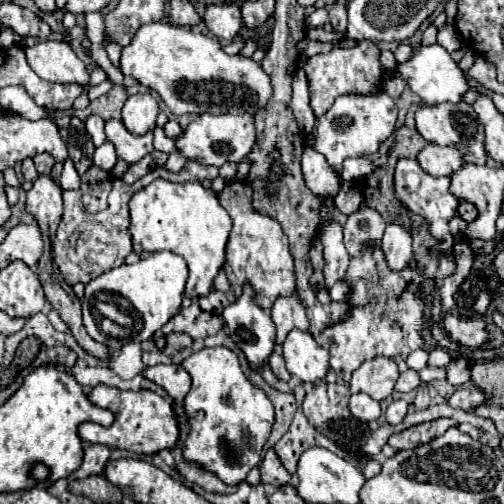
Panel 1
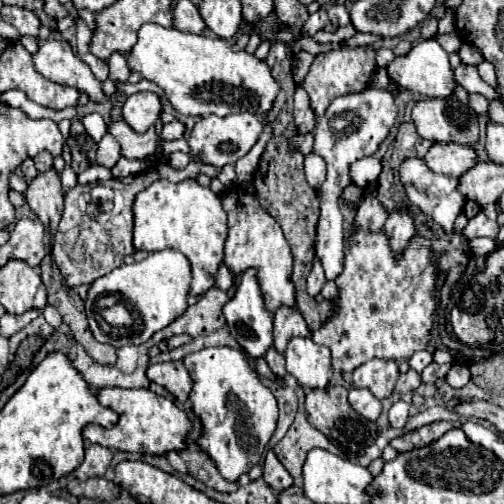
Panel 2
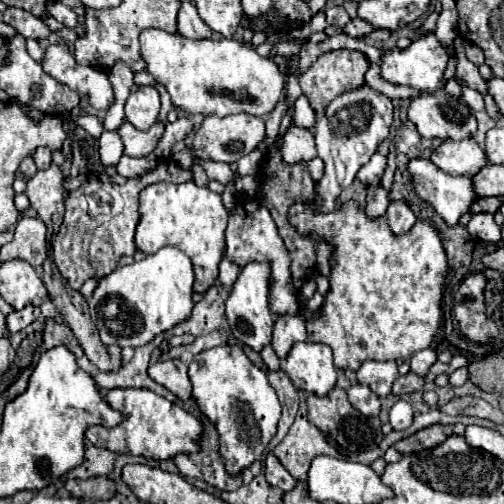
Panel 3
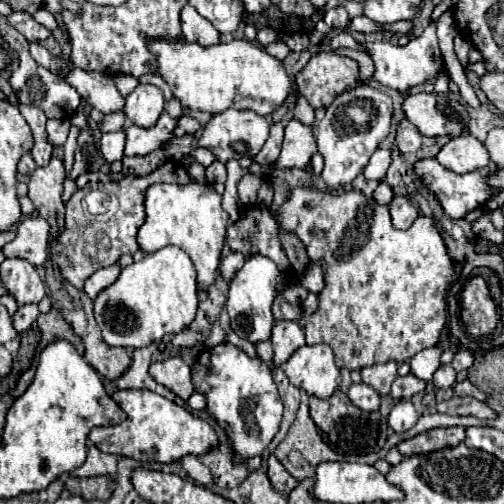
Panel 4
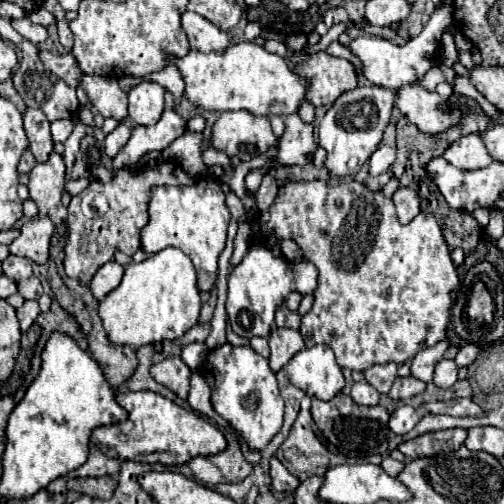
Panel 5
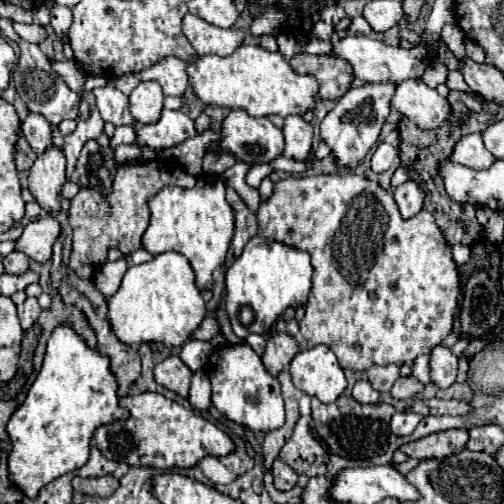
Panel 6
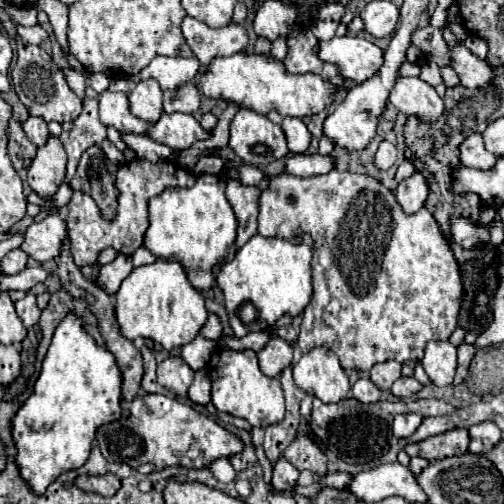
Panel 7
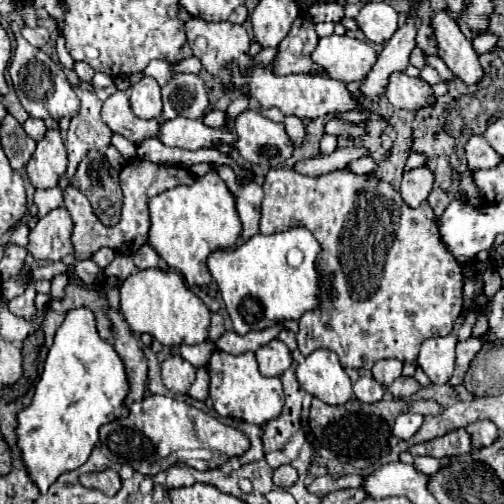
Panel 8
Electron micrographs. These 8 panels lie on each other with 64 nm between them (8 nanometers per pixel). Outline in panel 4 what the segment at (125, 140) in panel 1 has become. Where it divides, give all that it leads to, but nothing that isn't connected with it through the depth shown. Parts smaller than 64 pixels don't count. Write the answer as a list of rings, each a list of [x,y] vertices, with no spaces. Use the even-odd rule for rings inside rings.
[[[162,112],[158,122],[152,128],[128,126],[126,128],[126,156],[146,156],[152,150],[162,148],[168,140],[172,140],[172,132],[176,130],[178,120],[174,120],[168,112]]]

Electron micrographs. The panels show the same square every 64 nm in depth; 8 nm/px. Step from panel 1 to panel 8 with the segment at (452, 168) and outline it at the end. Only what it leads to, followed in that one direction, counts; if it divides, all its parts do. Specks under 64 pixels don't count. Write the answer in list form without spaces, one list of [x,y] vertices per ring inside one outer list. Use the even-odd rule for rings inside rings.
[[[472,136],[466,144],[466,160],[472,170],[480,170],[480,168],[496,168],[502,156],[492,150],[492,146],[484,140],[484,136]]]

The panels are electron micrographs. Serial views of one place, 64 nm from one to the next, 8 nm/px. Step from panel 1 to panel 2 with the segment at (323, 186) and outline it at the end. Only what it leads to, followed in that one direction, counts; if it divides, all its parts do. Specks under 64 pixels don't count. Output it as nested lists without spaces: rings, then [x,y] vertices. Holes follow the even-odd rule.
[[[308,154],[304,158],[304,170],[306,170],[308,184],[312,188],[318,188],[324,182],[324,178],[326,178],[326,162],[320,156],[316,156],[316,154]]]

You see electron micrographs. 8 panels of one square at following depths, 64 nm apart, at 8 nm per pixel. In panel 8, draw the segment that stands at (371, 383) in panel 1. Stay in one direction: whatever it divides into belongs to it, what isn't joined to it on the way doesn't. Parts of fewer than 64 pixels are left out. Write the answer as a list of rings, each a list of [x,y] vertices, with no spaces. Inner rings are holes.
[[[396,358],[378,360],[378,362],[374,364],[374,368],[372,368],[372,376],[374,376],[382,386],[392,384],[392,380],[396,380],[400,374],[402,374],[402,362],[396,360]]]

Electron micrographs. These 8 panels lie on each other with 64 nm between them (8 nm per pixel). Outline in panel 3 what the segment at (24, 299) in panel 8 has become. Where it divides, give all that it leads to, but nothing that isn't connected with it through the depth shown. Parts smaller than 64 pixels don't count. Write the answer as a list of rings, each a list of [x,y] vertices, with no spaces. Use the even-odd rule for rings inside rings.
[[[28,306],[28,308],[22,308],[22,310],[16,310],[16,312],[8,314],[6,316],[6,326],[8,326],[10,334],[16,334],[38,318],[40,318],[40,308],[38,306]]]

